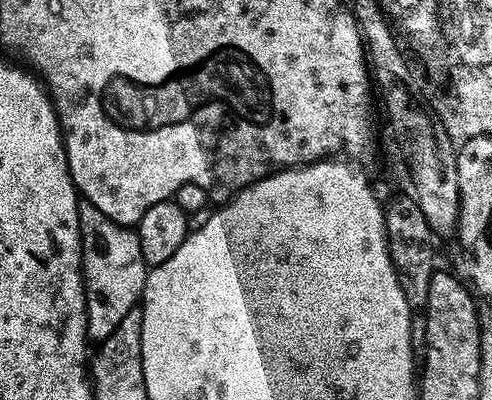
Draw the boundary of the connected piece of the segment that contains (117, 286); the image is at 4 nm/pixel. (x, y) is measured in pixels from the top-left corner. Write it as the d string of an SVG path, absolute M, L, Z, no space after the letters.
M88 203L79 206L79 222L83 244L83 286L87 296L87 336L98 343L113 335L121 319L140 304L149 266L141 255L139 235L134 228L118 225L109 215Z

